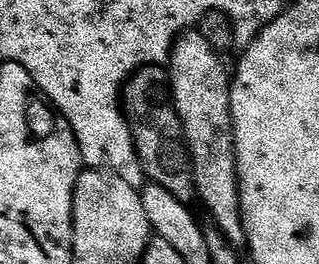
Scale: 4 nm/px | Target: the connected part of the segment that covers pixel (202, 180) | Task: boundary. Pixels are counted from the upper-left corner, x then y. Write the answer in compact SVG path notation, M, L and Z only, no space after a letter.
M186 31L174 42L174 52L170 55L168 68L170 82L174 88L176 111L184 123L186 143L190 146L190 154L194 160L194 182L198 188L197 200L210 211L210 217L215 221L217 232L221 233L231 245L242 247L246 245L246 225L242 221L242 204L240 203L240 187L238 186L238 156L234 146L234 120L232 119L232 99L230 86L232 73L224 62L223 54L204 39L201 31Z

